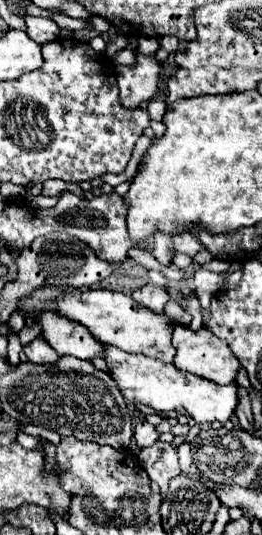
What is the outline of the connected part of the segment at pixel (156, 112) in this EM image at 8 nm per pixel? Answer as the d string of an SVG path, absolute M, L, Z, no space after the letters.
M153 100L148 103L148 112L152 120L162 121L163 115L166 110L165 101Z

